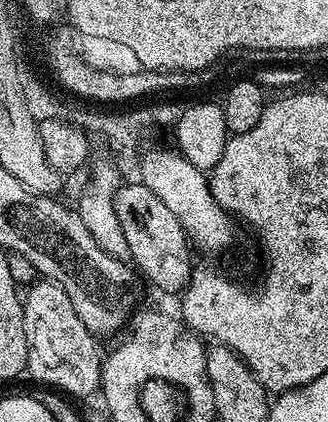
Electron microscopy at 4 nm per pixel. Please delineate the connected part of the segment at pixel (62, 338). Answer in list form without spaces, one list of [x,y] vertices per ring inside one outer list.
[[[40,278],[26,288],[23,299],[23,320],[27,342],[28,376],[40,379],[43,385],[76,400],[87,399],[101,387],[103,368],[96,336],[85,329],[85,321],[77,317],[69,293],[51,279]]]

